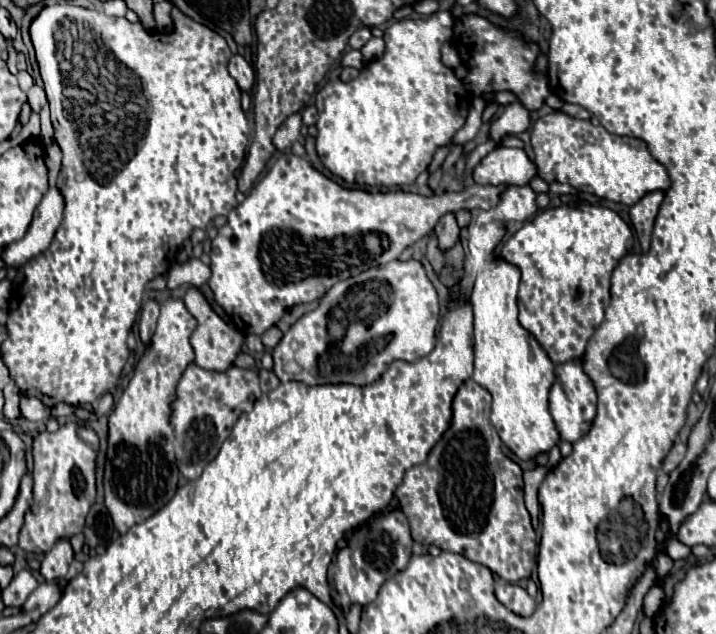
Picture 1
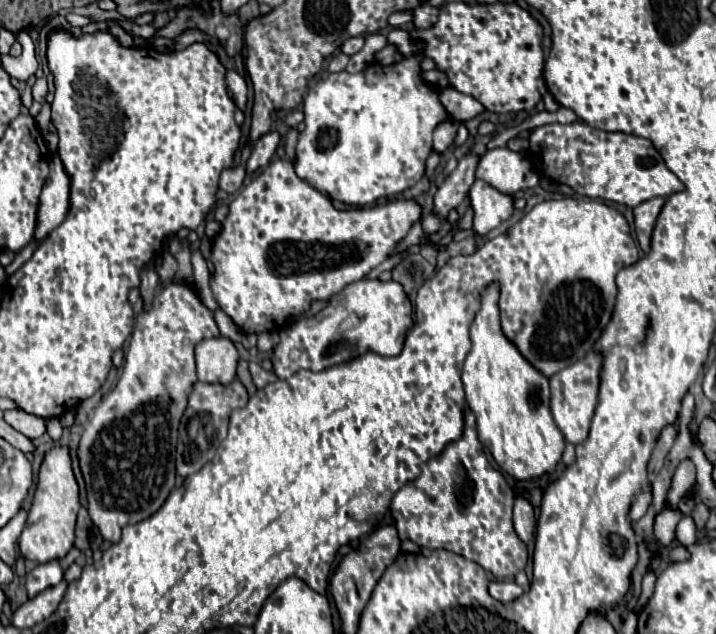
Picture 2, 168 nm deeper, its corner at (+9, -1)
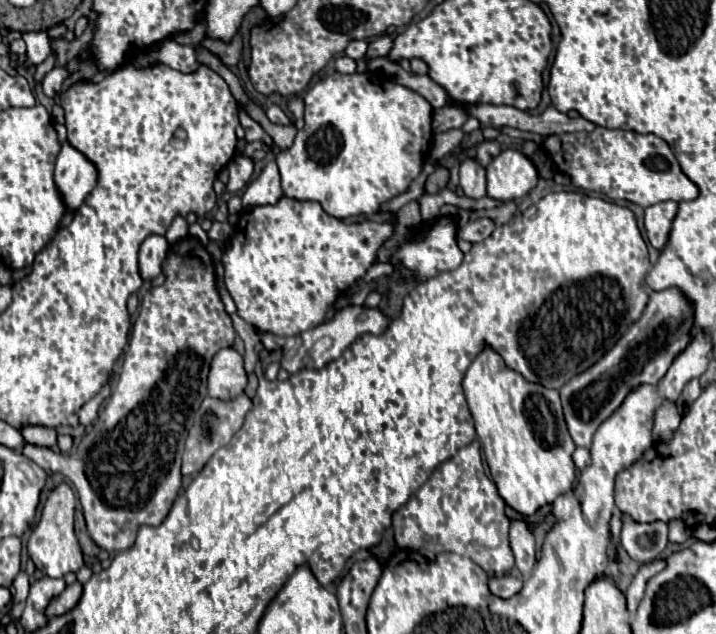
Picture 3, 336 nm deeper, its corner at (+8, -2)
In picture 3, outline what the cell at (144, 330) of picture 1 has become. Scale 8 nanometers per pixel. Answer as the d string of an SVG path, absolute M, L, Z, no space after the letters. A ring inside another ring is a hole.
M148 236L140 246L140 276L144 282L152 282L162 272L168 242L164 236Z

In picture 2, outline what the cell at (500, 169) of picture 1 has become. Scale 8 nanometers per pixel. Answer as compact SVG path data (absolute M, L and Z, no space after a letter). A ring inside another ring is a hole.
M509 147L489 149L481 157L477 177L505 195L513 195L517 191L539 185L539 177L533 171L531 163L521 153L515 153Z

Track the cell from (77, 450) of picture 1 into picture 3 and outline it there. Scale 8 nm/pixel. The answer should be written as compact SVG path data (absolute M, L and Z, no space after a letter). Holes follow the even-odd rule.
M60 482L54 490L48 492L46 504L42 508L40 520L30 532L28 544L30 544L30 558L36 564L36 568L52 578L60 578L66 572L78 572L82 566L82 550L78 546L76 534L74 534L74 506L76 506L76 496L70 490L68 484Z

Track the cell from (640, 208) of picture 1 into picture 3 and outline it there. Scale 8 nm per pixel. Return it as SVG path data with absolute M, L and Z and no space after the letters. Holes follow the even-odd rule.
M672 200L654 204L654 206L648 206L644 210L646 236L648 236L648 242L656 250L662 250L664 248L664 244L668 240L672 218L676 216L676 210L678 210L678 202L672 202Z

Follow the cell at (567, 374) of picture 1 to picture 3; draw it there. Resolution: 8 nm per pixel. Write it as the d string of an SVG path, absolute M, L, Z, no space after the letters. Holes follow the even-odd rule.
M676 288L662 292L650 290L648 298L642 318L634 322L634 326L630 326L630 330L594 366L590 366L590 370L576 374L560 390L566 426L576 446L590 446L596 428L622 404L632 388L640 384L658 384L670 362L690 340L692 308L682 292Z

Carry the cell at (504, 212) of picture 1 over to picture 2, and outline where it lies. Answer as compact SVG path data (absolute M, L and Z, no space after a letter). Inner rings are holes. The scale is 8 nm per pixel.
M475 179L475 183L471 185L469 199L475 211L473 233L479 237L485 237L513 213L513 199L505 193L497 193L497 189L481 179Z

